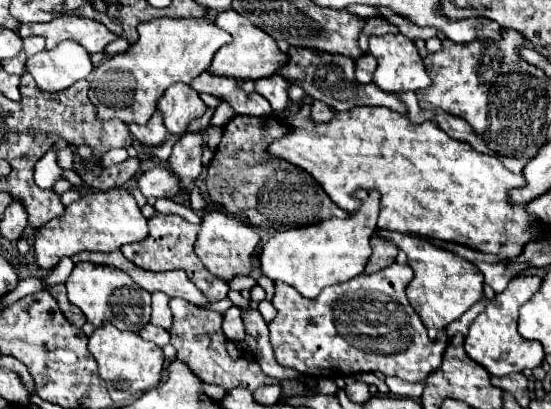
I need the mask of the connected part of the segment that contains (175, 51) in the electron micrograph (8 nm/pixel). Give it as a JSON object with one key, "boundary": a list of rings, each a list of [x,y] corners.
{"boundary":[[[157,17],[151,21],[145,21],[137,27],[139,41],[133,43],[125,53],[113,55],[103,61],[103,69],[99,71],[99,87],[91,83],[91,101],[97,107],[99,119],[121,119],[123,123],[139,123],[145,125],[151,115],[155,113],[157,99],[163,95],[163,91],[173,83],[191,83],[199,73],[209,69],[211,59],[215,51],[227,43],[231,43],[231,35],[217,27],[211,19],[199,17],[199,19],[183,19],[183,17]]]}

